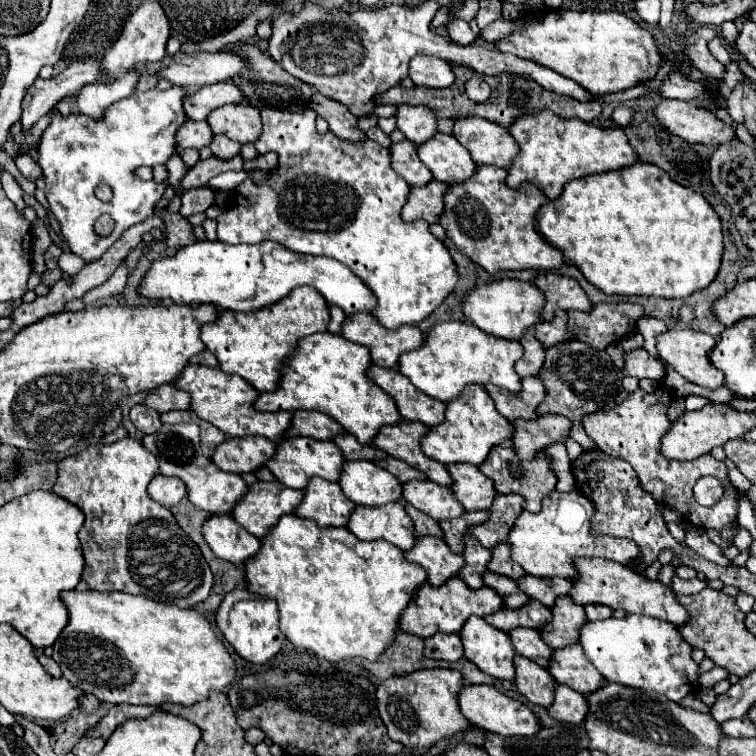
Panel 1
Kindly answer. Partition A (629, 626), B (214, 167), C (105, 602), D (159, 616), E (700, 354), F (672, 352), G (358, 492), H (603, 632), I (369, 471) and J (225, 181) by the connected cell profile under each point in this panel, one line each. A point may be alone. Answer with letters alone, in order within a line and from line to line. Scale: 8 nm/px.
A H
B
C D
E F
G I
J

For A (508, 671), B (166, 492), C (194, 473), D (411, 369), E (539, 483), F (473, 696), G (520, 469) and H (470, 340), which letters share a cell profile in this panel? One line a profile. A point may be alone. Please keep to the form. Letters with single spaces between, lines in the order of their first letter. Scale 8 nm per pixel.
A
B
C
D H
E G
F

